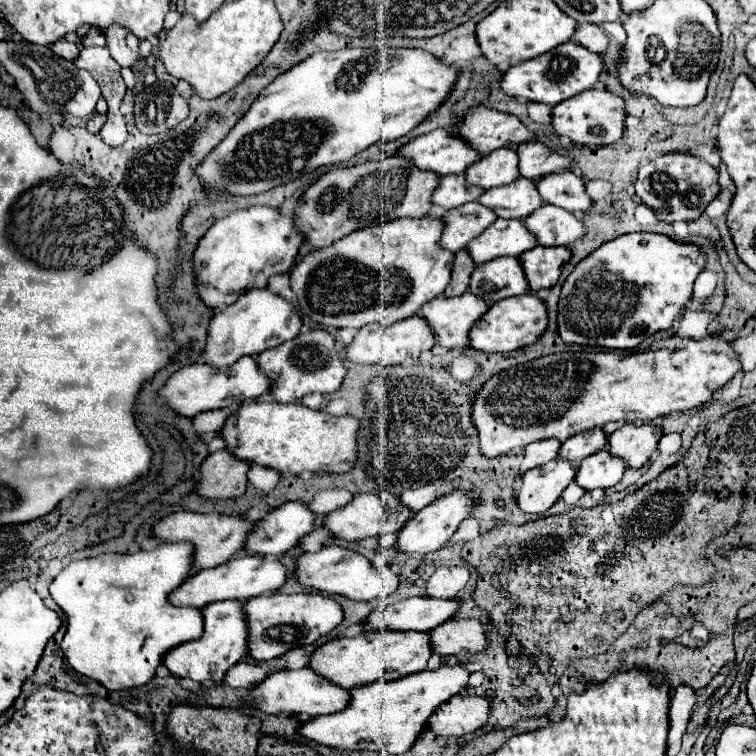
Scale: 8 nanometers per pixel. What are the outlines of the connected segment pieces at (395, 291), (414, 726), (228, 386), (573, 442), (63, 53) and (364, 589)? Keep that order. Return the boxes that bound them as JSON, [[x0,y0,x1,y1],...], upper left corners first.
[[291,218,455,328],[299,662,469,754],[159,356,273,418],[559,428,607,464],[51,40,79,60],[297,546,399,602]]

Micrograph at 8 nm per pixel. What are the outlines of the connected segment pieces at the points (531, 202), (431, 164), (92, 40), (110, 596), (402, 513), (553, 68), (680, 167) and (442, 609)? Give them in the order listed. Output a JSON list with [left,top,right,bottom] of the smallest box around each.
[[479,176,545,220],[399,128,481,176],[81,28,105,46],[49,542,203,690],[323,492,415,542],[503,42,603,104],[635,152,721,222],[365,596,459,632]]

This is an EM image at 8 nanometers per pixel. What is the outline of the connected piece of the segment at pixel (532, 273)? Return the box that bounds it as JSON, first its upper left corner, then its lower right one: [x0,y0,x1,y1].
[519,246,571,292]

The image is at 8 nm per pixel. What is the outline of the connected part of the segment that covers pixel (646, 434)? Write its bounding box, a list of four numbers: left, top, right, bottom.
[609,424,663,468]

